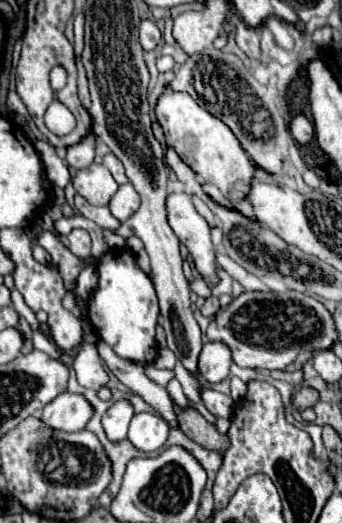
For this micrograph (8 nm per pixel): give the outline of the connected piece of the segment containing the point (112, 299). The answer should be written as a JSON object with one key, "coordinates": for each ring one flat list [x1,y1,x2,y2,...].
{"coordinates":[[115,248,103,254,97,262,99,286,93,292,87,308,91,324,97,328,99,338,107,342,117,356,125,360,151,364,157,356,155,326,159,316,157,296,151,278,137,266,135,256,127,248]]}

